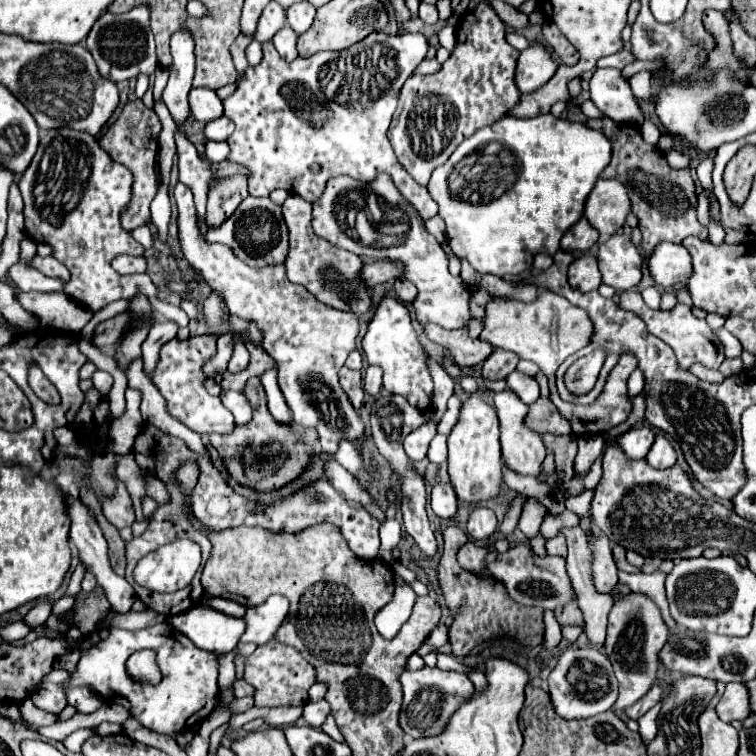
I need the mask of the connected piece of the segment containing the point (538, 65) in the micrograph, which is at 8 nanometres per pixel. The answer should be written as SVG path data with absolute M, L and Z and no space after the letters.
M530 45L518 57L516 85L522 93L532 93L546 85L556 73L558 63L544 45Z

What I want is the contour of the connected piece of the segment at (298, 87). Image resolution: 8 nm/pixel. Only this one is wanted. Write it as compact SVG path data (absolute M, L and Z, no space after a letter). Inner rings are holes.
M376 31L348 49L320 51L318 55L312 57L298 57L292 63L284 61L272 43L264 43L262 51L264 51L262 63L256 67L248 67L238 81L236 93L224 99L224 115L236 123L236 131L232 133L232 143L228 141L230 145L228 161L244 165L250 171L248 189L252 197L268 197L270 191L284 189L314 203L324 193L326 181L330 177L350 175L362 183L372 183L376 175L388 173L396 189L420 213L424 221L436 215L438 207L430 199L428 189L416 183L408 175L408 171L398 163L390 139L386 135L404 81L426 57L428 41L424 35L386 37L386 33ZM358 47L370 47L370 51L362 55Z

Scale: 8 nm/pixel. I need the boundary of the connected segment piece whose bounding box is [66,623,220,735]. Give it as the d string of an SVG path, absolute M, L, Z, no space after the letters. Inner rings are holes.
M160 623L148 629L140 629L140 631L124 631L124 629L114 629L114 627L102 627L98 631L94 631L94 635L86 635L82 639L80 645L82 657L76 665L76 671L72 673L72 681L66 685L84 685L84 687L92 687L94 691L100 693L100 697L104 697L108 701L108 697L114 703L124 705L130 715L140 721L144 727L154 729L158 733L166 733L166 735L176 735L182 729L190 729L196 723L200 723L202 719L206 719L218 705L218 655L198 649L186 635L182 635L180 631L176 631L172 625L168 623ZM140 649L154 649L156 651L156 663L162 671L162 681L158 685L136 685L132 683L132 679L126 675L126 659Z

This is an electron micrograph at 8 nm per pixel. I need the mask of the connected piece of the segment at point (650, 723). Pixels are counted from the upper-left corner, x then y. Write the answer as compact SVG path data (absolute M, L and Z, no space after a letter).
M662 701L656 703L654 709L650 709L646 715L642 715L642 717L638 719L638 723L640 723L640 735L642 735L642 739L644 739L646 745L654 739L654 735L656 735L656 731L658 731L658 727L656 727L656 719L658 719L660 709L662 709Z

